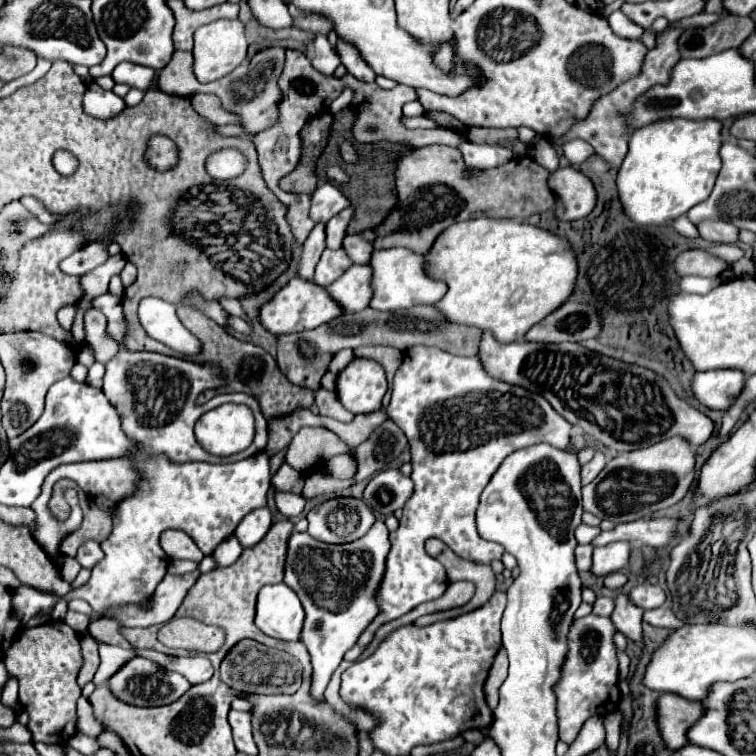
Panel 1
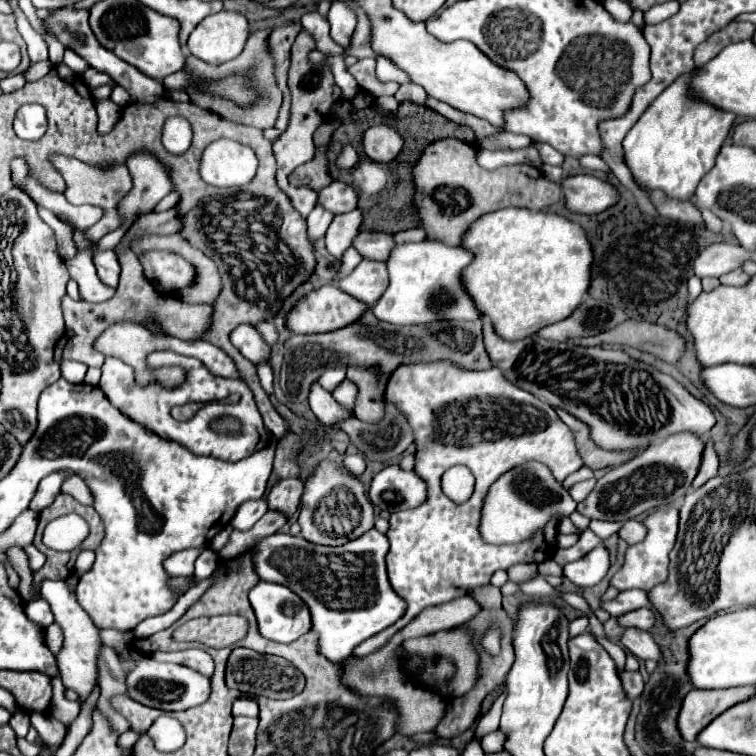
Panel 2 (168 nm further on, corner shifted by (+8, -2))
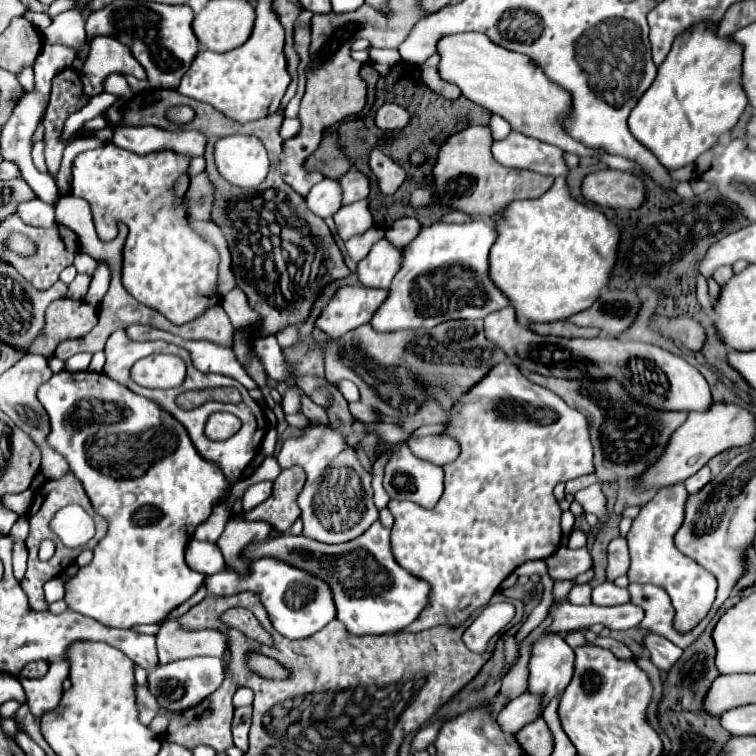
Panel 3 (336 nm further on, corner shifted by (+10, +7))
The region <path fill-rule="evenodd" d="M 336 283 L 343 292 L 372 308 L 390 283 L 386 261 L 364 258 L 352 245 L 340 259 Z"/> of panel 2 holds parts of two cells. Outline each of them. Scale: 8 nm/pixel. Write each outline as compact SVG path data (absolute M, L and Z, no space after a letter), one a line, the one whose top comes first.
M353 245L349 247L349 249L343 253L342 259L340 259L337 279L351 274L363 259L364 256L361 256L358 249L354 248Z
M364 258L351 274L337 279L336 283L343 292L372 308L390 283L386 261Z

